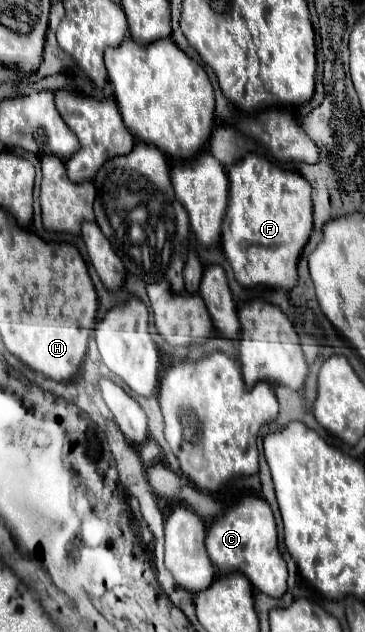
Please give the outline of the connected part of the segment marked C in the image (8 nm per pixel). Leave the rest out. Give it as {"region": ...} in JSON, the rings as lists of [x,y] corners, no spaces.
{"region":[[[246,497],[240,505],[220,515],[206,535],[206,549],[210,561],[220,573],[242,571],[256,591],[262,591],[270,597],[282,597],[286,593],[288,569],[278,551],[278,531],[272,509],[264,499]]]}

